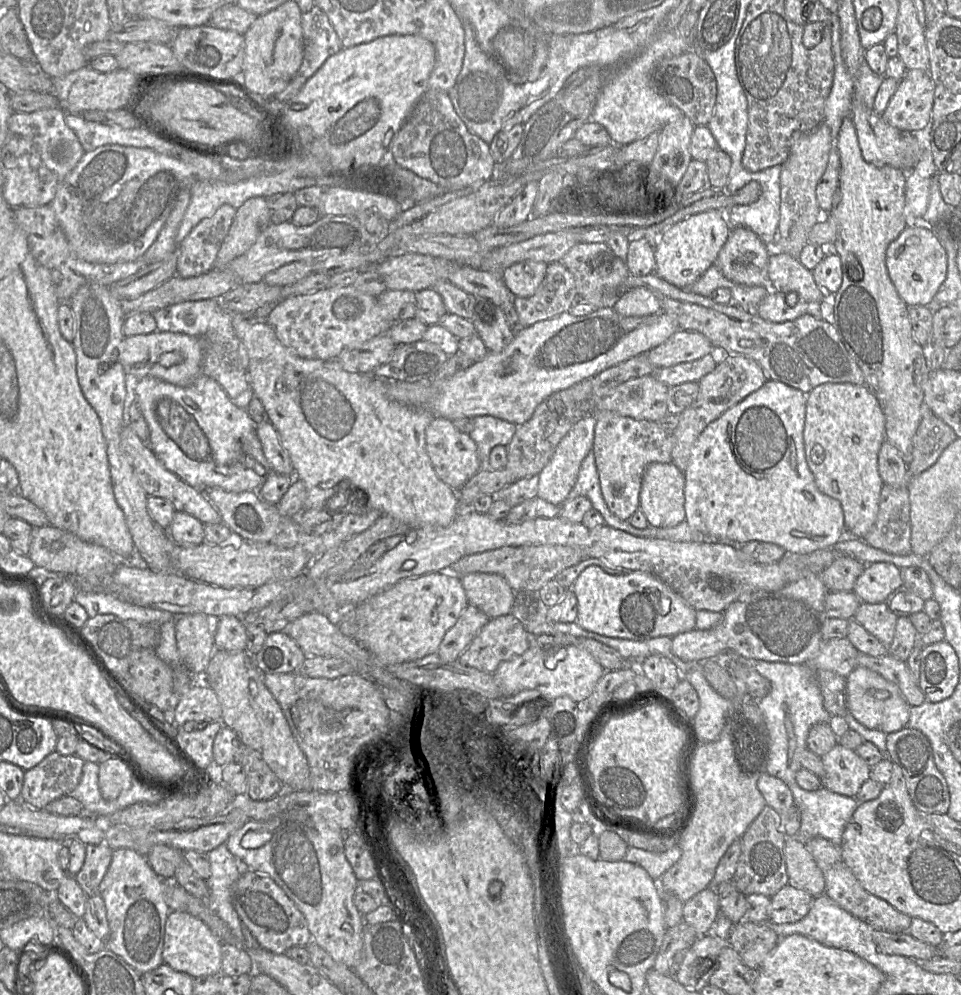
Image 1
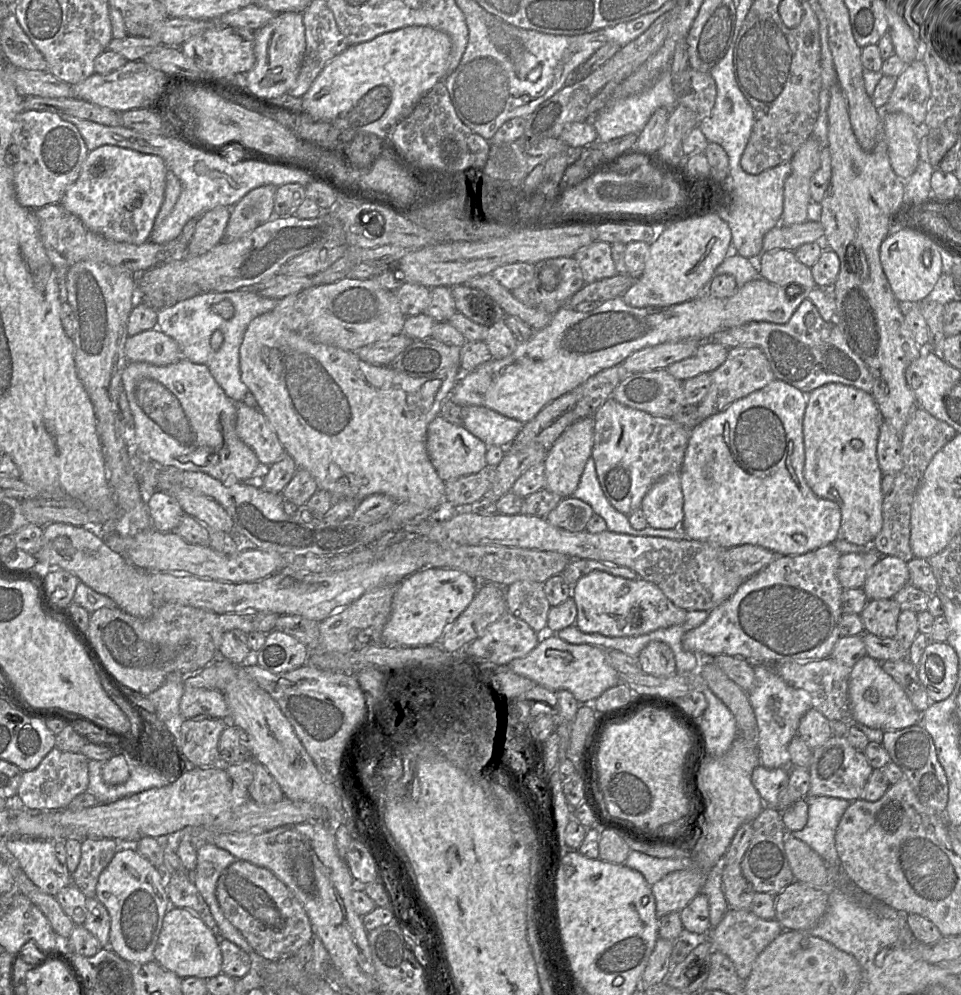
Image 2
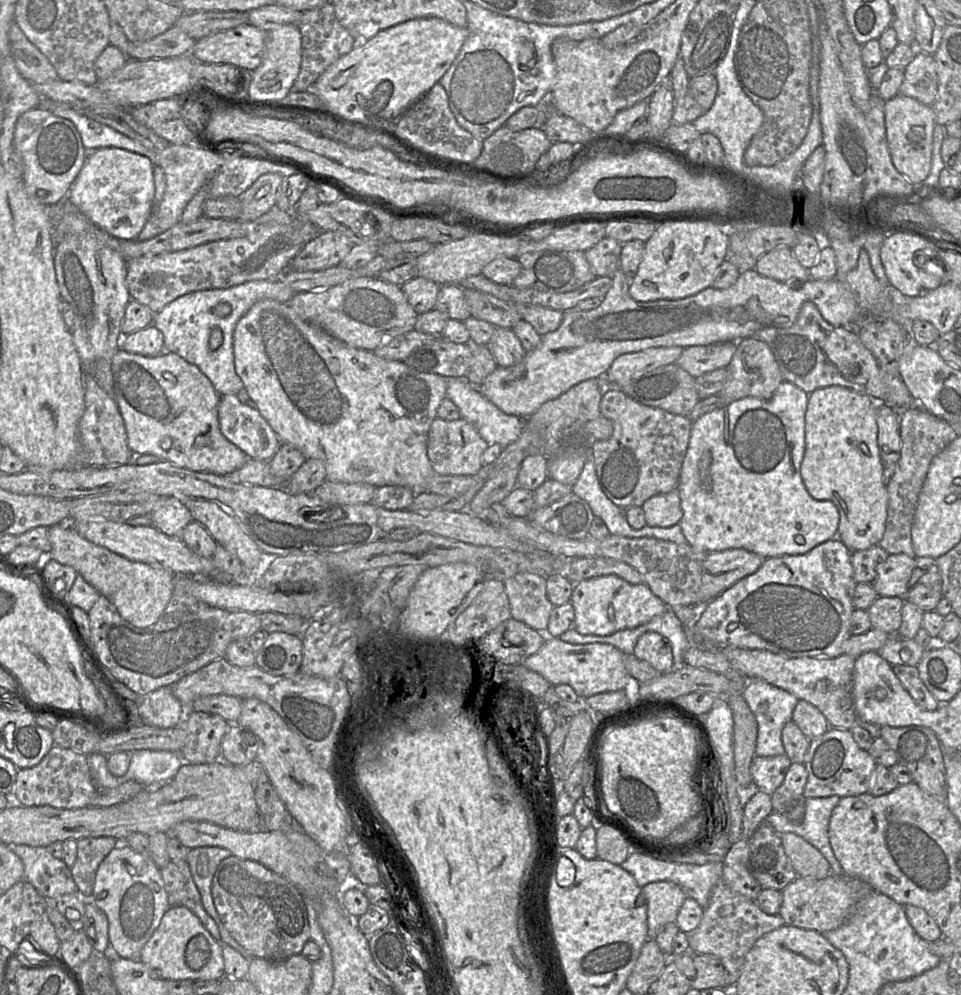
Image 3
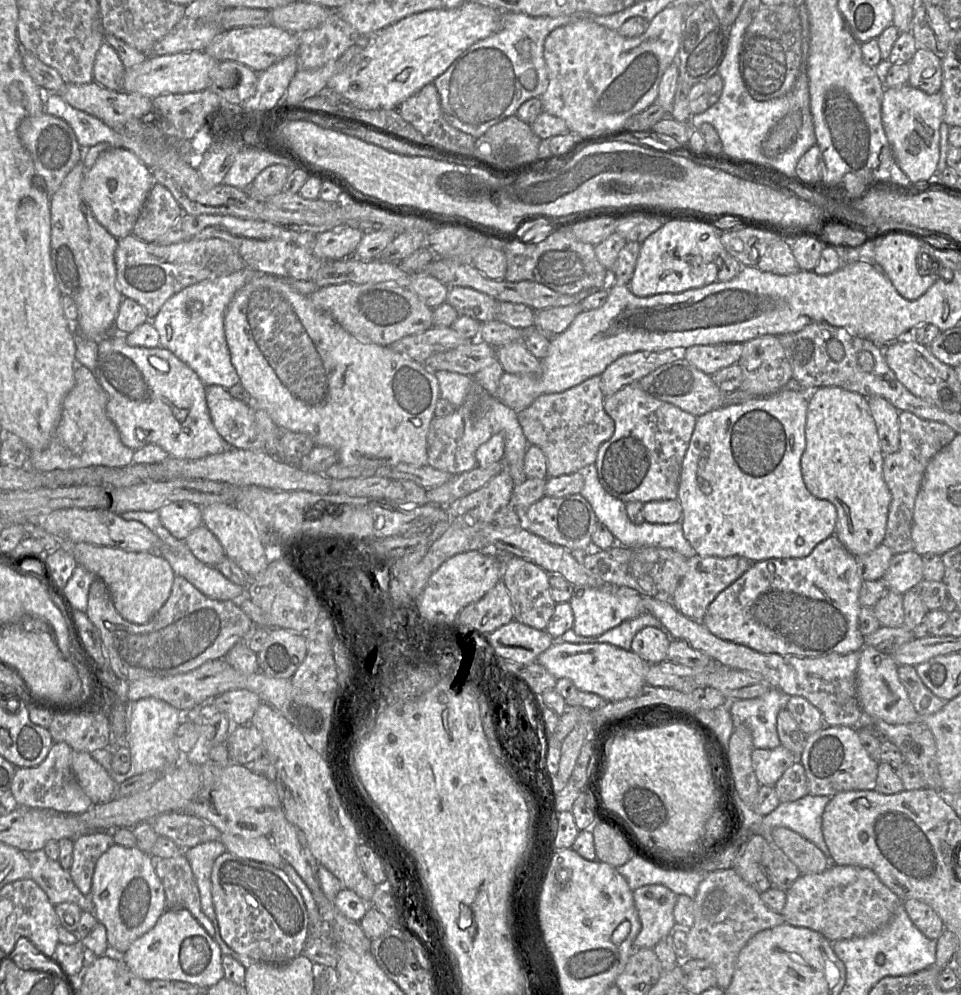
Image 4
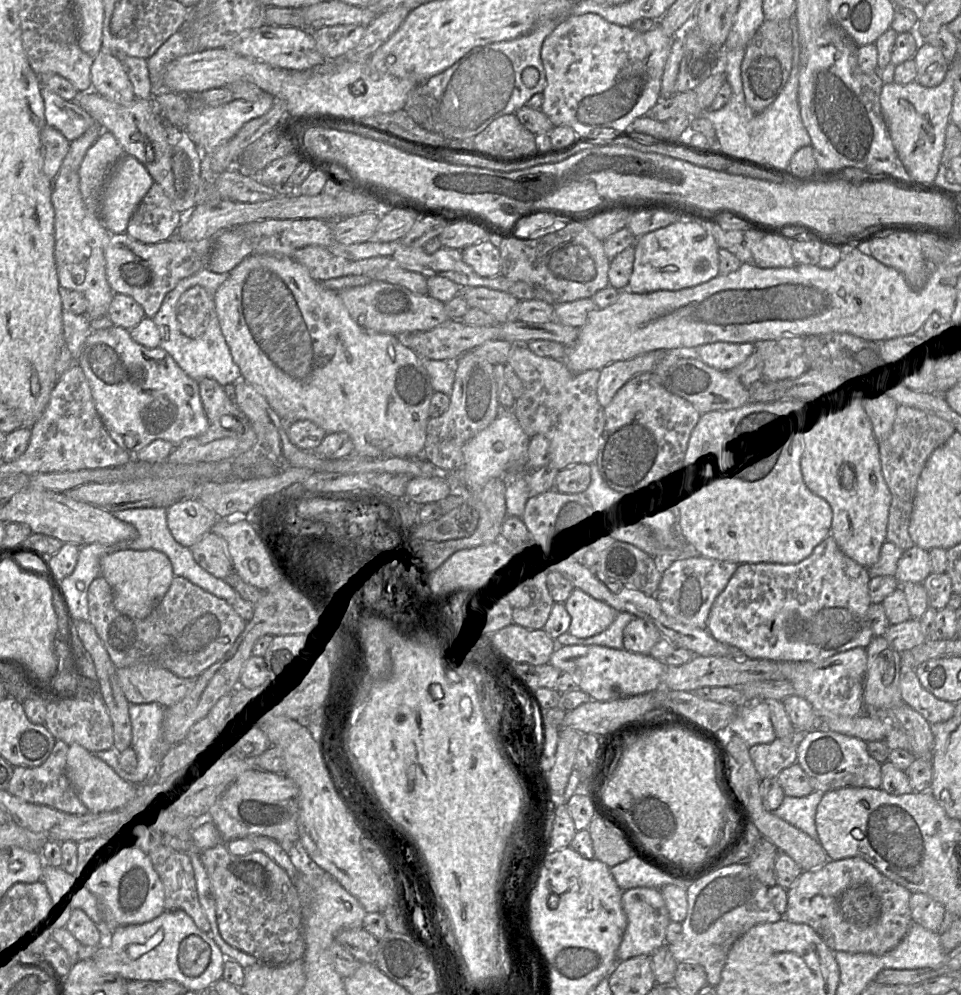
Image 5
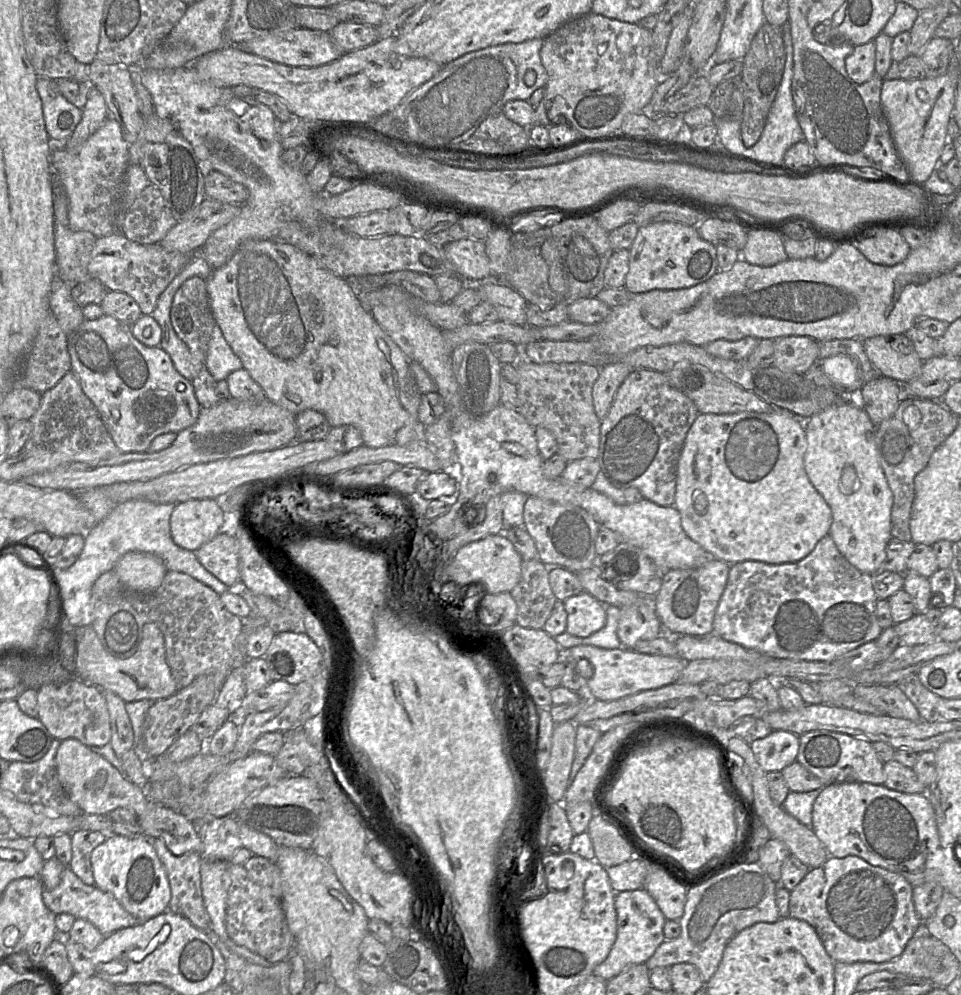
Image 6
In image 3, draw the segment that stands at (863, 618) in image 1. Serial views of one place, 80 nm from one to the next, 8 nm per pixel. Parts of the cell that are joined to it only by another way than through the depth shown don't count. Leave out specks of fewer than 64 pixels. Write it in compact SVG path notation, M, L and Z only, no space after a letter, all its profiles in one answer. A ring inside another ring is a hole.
M878 596L867 609L872 628L896 635L900 628L903 597Z

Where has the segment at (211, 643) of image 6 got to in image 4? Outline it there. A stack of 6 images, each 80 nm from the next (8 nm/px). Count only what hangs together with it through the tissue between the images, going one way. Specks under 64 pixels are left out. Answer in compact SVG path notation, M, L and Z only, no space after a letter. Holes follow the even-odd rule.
M179 576L174 578L169 598L145 624L131 623L117 612L100 578L90 586L86 615L100 634L111 669L126 682L185 674L208 661L223 659L238 641L249 638L254 627L238 602L207 597Z

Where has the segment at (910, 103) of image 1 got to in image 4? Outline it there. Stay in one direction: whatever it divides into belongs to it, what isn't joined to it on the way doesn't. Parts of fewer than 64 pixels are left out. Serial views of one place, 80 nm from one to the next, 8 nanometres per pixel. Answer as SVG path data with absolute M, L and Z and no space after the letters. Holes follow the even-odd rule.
M918 48L909 62L908 84L927 94L938 93L943 80L941 60L941 57L934 52Z

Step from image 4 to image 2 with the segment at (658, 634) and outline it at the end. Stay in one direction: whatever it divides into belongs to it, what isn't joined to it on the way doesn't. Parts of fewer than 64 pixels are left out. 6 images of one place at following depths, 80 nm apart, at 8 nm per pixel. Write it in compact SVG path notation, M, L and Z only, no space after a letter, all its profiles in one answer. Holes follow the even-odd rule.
M661 641L649 642L639 653L637 659L642 671L649 675L667 677L677 672L671 648Z

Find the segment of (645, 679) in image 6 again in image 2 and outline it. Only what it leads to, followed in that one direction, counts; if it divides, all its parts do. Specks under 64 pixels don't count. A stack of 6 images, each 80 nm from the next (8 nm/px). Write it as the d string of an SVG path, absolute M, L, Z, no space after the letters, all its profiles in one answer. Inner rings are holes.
M557 635L544 636L525 657L512 660L508 667L552 691L568 690L584 705L593 705L607 689L620 682L620 674L606 658L606 651L589 644L569 644Z

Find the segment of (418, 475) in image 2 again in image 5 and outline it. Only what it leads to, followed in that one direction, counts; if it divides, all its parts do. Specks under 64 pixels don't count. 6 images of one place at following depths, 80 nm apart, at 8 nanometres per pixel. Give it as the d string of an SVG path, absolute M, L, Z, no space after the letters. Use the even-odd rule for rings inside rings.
M252 253L229 272L227 279L217 289L213 300L222 334L235 364L241 371L242 379L263 395L287 424L298 420L310 420L326 433L345 432L353 441L353 452L356 455L378 458L421 458L426 440L426 427L430 419L429 406L434 394L422 360L396 336L374 332L358 325L350 316L339 292L324 288L320 282L311 277L305 266L288 257Z

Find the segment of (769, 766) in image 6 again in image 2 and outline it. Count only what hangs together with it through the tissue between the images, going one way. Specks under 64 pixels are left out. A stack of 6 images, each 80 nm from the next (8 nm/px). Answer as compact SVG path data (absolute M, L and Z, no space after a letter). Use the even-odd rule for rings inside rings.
M758 765L752 772L752 784L766 806L774 807L779 794L787 787L789 768L769 769Z

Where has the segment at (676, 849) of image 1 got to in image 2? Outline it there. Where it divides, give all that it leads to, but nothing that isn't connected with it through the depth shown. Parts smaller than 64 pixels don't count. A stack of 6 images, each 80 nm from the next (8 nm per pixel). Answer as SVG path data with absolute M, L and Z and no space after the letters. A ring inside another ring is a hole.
M636 850L630 853L624 864L640 872L649 885L653 885L667 874L690 868L691 857L682 858L656 858Z

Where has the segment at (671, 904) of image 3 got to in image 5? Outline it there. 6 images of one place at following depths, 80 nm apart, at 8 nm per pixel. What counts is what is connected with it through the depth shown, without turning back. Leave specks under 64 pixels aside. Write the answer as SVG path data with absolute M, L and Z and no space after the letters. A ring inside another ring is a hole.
M636 887L623 890L621 903L627 916L627 927L616 951L616 966L634 956L651 956L658 948L666 944L666 929L671 922L665 901L659 889Z

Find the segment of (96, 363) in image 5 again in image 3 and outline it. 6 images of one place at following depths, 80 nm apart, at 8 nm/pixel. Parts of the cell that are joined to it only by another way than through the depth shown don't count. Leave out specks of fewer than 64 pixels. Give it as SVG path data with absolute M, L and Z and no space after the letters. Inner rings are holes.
M120 348L111 360L111 372L114 399L132 452L152 454L177 467L221 476L247 461L248 456L222 434L218 419L221 395L196 365L166 350L148 357Z

